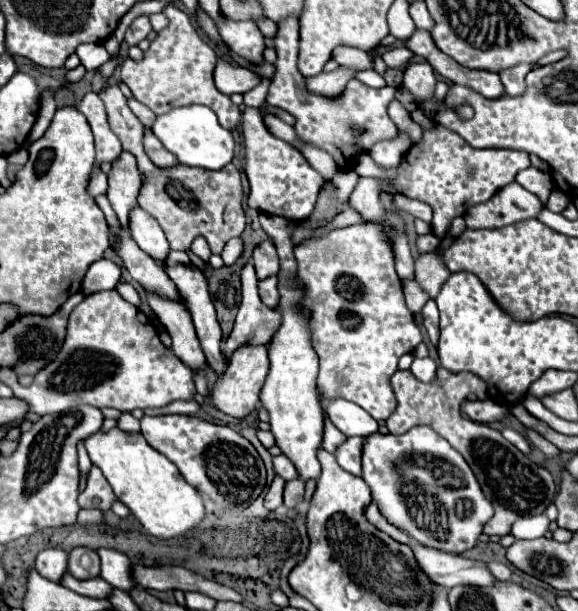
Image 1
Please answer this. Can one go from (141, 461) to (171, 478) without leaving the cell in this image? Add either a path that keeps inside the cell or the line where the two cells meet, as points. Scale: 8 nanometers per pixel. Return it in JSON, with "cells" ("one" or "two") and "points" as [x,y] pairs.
{"cells":"one","points":[[146,477]]}

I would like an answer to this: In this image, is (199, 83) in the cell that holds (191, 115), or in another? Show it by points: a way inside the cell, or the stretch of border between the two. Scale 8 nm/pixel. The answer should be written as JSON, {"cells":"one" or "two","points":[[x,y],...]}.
{"cells":"two","points":[[158,115],[184,106],[207,106],[216,113],[220,126],[232,132]]}

